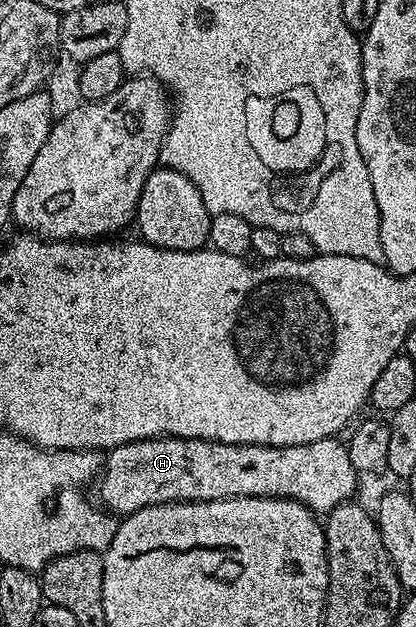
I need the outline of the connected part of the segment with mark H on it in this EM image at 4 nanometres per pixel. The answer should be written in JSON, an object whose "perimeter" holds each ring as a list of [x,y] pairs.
{"perimeter":[[[151,437],[141,441],[131,441],[125,445],[107,450],[102,461],[102,472],[98,477],[98,485],[100,481],[100,498],[98,498],[98,501],[105,510],[111,511],[113,514],[127,515],[147,505],[165,505],[175,501],[223,501],[225,497],[285,497],[291,501],[302,503],[317,515],[327,515],[331,509],[338,507],[343,501],[349,500],[353,496],[352,492],[356,489],[356,480],[358,480],[358,474],[350,463],[347,444],[336,437],[318,439],[314,443],[306,443],[298,447],[286,447],[285,449],[275,449],[269,445],[227,445],[217,441],[182,439],[181,437]]]}

